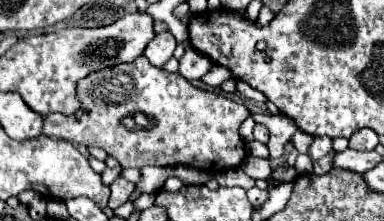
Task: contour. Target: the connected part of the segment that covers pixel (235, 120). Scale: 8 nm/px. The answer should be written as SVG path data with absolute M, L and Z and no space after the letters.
M146 56L136 58L130 64L118 64L98 70L78 82L78 96L82 110L72 116L50 114L44 116L44 134L76 142L80 146L98 146L106 154L114 156L122 168L142 166L192 166L206 172L222 172L236 168L246 158L246 144L242 142L238 128L250 116L244 104L238 104L214 90L202 90L192 86L180 74L170 74L148 62Z

